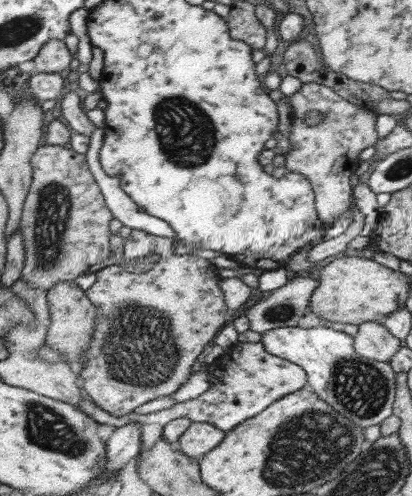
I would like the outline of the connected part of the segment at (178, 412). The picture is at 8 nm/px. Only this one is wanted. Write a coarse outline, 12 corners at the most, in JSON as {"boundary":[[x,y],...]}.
{"boundary":[[261,340],[211,364],[211,387],[170,410],[113,417],[78,408],[106,442],[127,423],[211,422],[227,433],[307,387],[302,366]]}

